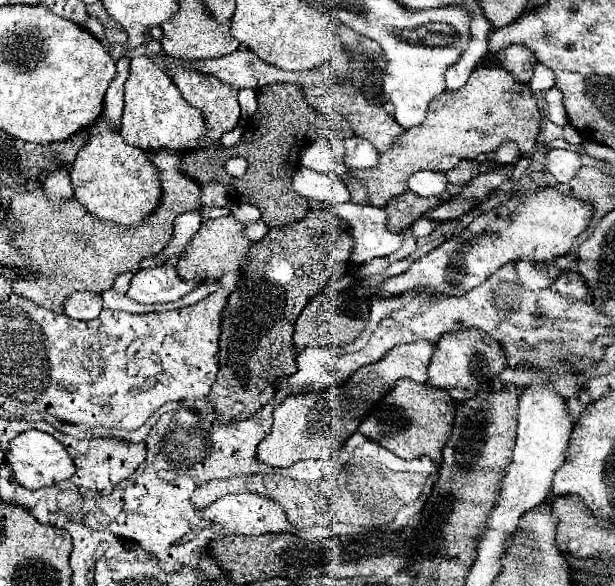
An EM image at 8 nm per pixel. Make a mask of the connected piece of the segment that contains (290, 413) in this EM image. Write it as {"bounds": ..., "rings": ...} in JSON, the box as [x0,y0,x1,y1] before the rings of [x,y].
{"bounds":[258,341,434,467],"rings":[[[428,341],[396,345],[378,363],[364,365],[344,385],[322,391],[298,391],[288,395],[274,409],[274,425],[270,435],[258,445],[258,457],[272,467],[292,467],[296,463],[296,449],[304,449],[304,459],[330,459],[332,451],[340,450],[344,441],[358,429],[366,413],[380,401],[394,383],[408,377],[416,383],[428,381],[428,363],[434,345]]]}

